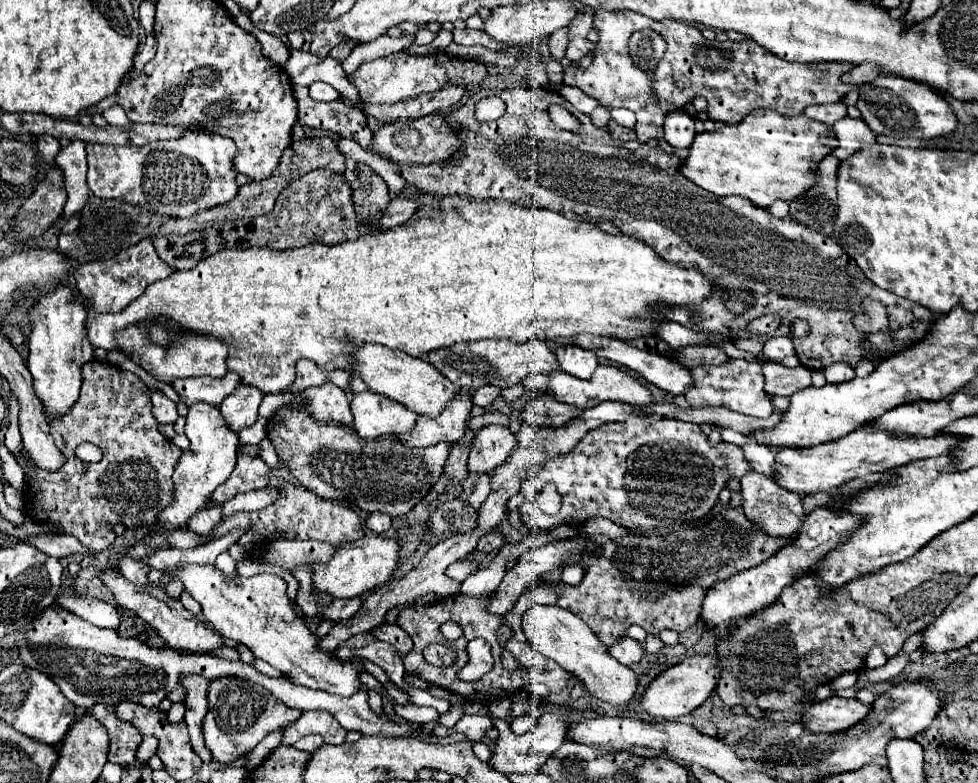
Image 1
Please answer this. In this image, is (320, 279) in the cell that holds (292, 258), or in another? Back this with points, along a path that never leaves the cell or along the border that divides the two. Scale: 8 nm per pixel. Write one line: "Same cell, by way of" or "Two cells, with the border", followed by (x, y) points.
Same cell, by way of (317, 269)

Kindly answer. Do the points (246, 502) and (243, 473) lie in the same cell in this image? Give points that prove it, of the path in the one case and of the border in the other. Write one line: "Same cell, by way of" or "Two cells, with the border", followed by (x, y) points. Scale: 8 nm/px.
Two cells, with the border (222, 506), (225, 501), (229, 501), (235, 495), (268, 487)

